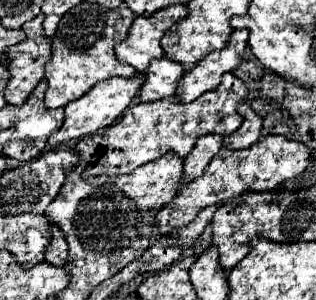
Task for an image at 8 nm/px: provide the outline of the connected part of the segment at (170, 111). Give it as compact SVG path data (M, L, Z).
M226 73L222 83L200 95L192 103L174 103L174 101L150 101L130 107L122 119L102 133L82 137L74 149L80 153L80 159L86 163L86 175L122 175L132 173L136 167L160 159L166 151L174 151L180 157L186 157L200 135L218 133L230 135L242 125L238 107L246 101L248 89L234 73Z

